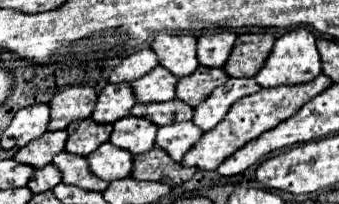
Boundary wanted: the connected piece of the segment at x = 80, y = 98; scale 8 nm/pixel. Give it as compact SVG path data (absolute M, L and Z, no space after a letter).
M68 87L50 99L48 131L66 129L72 121L88 119L96 105L96 91L92 87Z

